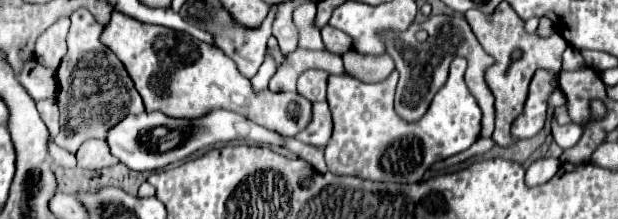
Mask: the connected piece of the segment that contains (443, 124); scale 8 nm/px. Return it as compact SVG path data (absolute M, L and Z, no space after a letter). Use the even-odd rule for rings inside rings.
M463 57L451 61L447 83L435 93L427 113L413 123L403 121L393 109L397 70L381 83L363 83L347 73L331 75L327 103L333 113L333 135L325 147L327 169L333 175L355 175L369 181L415 183L435 161L469 149L481 131L481 109L463 81L465 69Z

